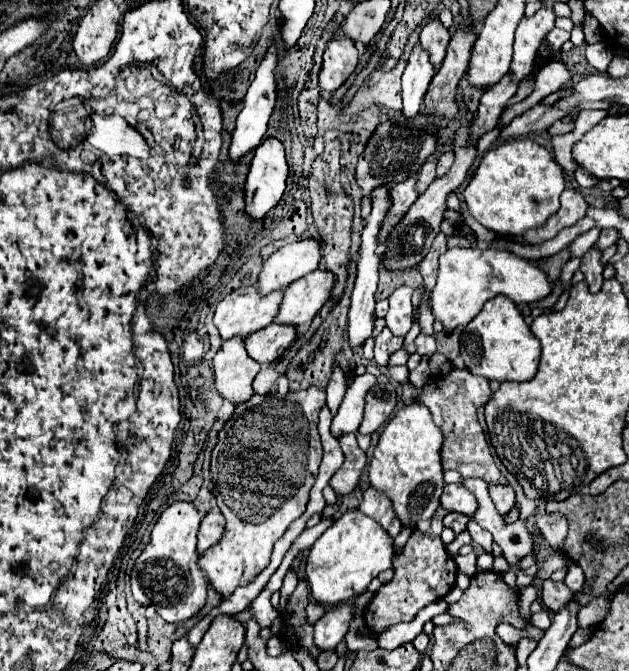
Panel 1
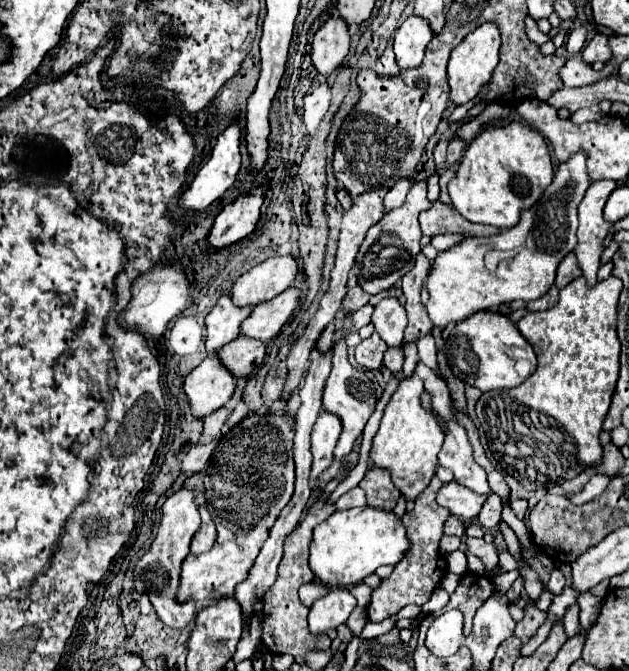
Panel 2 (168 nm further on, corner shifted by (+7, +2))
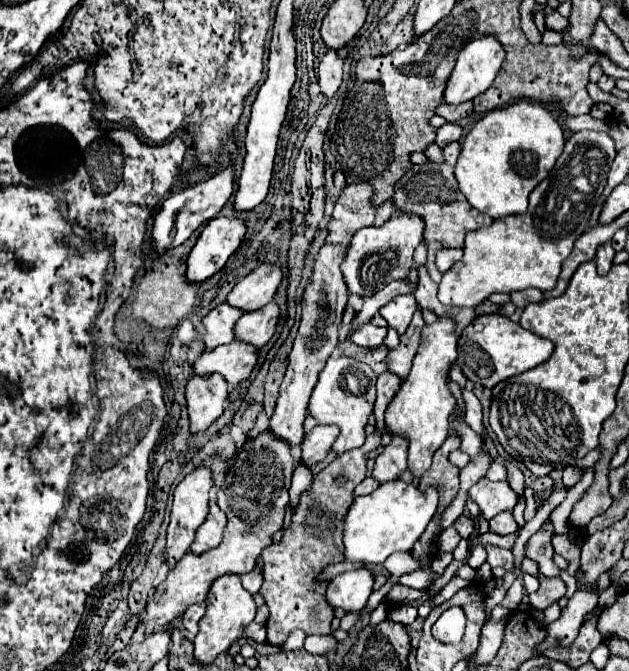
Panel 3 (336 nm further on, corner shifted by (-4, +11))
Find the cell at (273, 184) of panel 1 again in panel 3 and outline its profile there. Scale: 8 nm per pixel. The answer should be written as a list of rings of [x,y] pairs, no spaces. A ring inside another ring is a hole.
[[[216,217],[200,233],[194,249],[188,255],[186,277],[192,283],[204,283],[220,271],[228,257],[238,249],[246,233],[242,219]]]

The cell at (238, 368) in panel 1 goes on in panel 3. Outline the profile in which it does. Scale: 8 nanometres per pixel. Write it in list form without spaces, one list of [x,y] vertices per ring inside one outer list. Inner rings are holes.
[[[210,375],[208,379],[192,377],[186,383],[186,405],[192,435],[208,429],[210,423],[222,415],[226,395],[228,383],[222,375]]]

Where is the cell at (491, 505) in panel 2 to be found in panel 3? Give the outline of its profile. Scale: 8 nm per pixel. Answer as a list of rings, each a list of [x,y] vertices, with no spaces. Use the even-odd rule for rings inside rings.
[[[500,513],[500,515],[492,517],[490,531],[492,533],[498,533],[498,535],[510,535],[510,533],[516,533],[518,531],[518,525],[516,525],[512,513]]]

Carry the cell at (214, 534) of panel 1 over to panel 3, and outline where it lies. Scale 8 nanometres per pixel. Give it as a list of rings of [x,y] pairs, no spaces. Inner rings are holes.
[[[212,493],[210,513],[208,513],[206,521],[200,525],[200,529],[196,531],[196,537],[194,537],[194,543],[190,545],[190,551],[194,555],[202,555],[204,551],[208,551],[212,547],[218,547],[220,541],[222,541],[224,527],[226,527],[226,515],[216,505],[216,495]]]

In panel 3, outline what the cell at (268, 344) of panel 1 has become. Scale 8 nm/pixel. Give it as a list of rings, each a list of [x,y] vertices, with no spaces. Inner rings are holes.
[[[232,341],[230,345],[204,351],[194,363],[192,371],[200,377],[210,377],[212,373],[222,375],[230,387],[246,381],[256,365],[256,349],[242,341]]]

